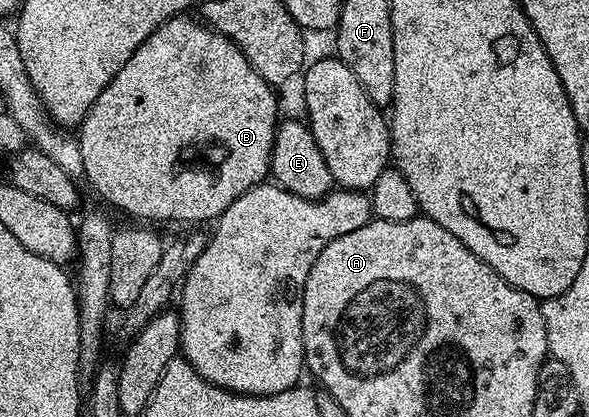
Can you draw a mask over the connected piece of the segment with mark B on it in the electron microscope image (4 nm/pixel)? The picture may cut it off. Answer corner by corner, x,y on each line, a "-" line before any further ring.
176,16
161,24
125,60
125,68
113,76
113,80
97,96
93,108
85,116
82,126
78,127
77,137
81,148
81,164
83,165
83,178
91,181
91,186
108,202
111,206
116,206
119,210
124,210
127,214
132,214
135,218
152,218
155,222
207,222
217,220
249,188
259,185
268,177
271,168
271,149
275,139
275,127
281,121
279,115
279,102
275,99
276,91
264,78
259,75
237,44
229,40
221,32
211,29
202,21
187,18
191,16

